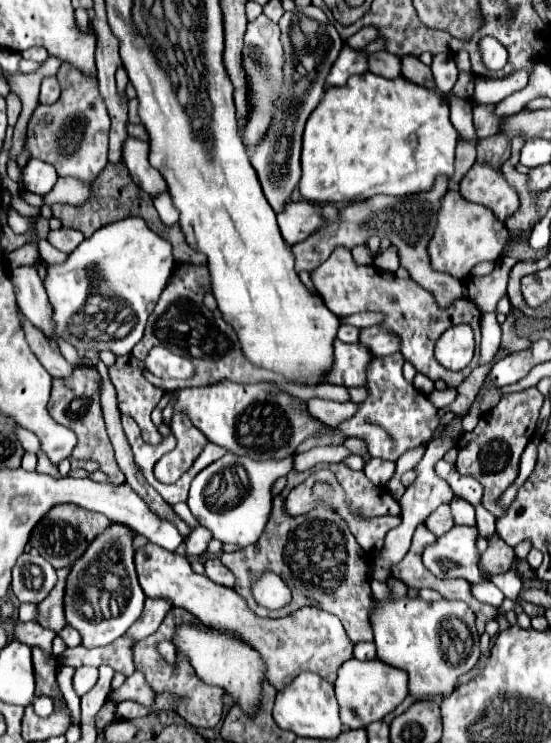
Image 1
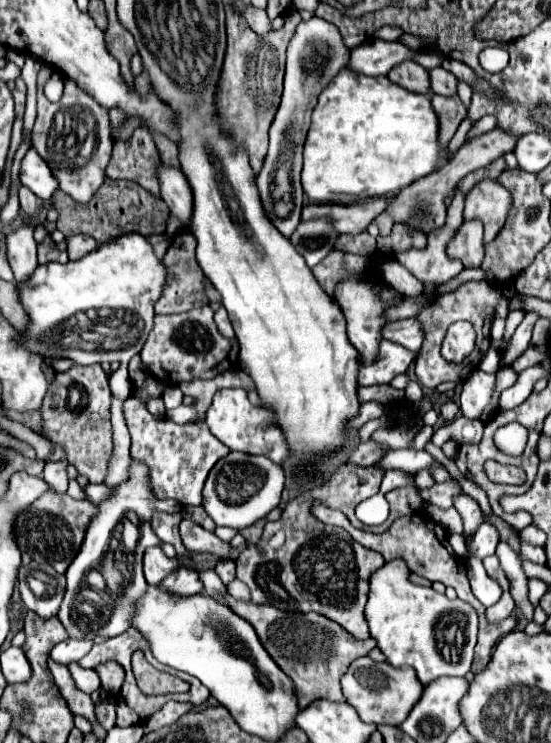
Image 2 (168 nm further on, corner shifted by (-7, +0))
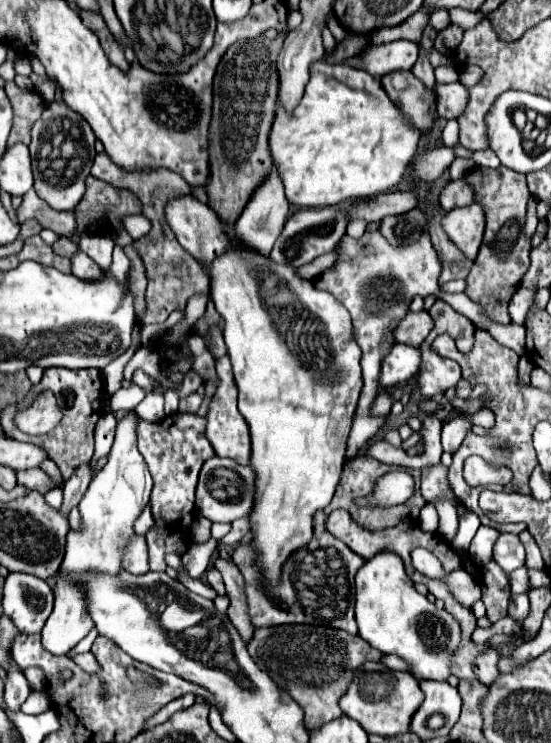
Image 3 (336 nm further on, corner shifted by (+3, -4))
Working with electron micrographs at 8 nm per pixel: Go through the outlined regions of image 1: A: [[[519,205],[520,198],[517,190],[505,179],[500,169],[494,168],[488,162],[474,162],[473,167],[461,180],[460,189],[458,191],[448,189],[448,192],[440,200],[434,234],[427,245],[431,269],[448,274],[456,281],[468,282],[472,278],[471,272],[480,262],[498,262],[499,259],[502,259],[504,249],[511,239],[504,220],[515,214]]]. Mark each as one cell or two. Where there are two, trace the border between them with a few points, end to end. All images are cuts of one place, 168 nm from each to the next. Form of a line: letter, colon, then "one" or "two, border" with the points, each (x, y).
A: two, border (457, 191), (466, 199), (486, 206), (503, 222)

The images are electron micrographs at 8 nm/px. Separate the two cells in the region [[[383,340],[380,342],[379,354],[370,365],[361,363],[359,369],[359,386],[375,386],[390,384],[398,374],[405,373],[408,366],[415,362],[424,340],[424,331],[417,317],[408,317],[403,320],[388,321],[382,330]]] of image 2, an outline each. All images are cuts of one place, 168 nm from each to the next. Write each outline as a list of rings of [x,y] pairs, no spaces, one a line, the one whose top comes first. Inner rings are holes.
[[[408,317],[388,321],[382,330],[382,337],[404,346],[407,350],[419,353],[424,340],[424,331],[417,317]]]
[[[381,340],[379,354],[370,365],[361,363],[359,369],[359,386],[390,384],[398,374],[405,373],[408,366],[415,362],[417,352],[407,350],[404,346],[391,340]]]

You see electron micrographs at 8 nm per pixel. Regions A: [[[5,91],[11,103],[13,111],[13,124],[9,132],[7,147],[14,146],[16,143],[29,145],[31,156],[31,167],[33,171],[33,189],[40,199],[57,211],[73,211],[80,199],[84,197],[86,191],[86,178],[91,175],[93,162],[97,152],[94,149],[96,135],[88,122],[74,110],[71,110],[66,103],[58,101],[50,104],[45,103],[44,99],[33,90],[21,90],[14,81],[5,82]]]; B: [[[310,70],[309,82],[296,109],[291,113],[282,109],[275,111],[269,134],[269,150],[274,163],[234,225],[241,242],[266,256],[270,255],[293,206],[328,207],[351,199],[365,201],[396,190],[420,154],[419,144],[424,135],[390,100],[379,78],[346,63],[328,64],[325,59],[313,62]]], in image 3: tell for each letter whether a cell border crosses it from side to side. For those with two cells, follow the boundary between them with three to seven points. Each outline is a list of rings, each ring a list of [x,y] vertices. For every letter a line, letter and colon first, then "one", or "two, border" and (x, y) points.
A: two, border (47, 104), (31, 125), (29, 144)
B: two, border (274, 162), (284, 188), (285, 197), (292, 206)

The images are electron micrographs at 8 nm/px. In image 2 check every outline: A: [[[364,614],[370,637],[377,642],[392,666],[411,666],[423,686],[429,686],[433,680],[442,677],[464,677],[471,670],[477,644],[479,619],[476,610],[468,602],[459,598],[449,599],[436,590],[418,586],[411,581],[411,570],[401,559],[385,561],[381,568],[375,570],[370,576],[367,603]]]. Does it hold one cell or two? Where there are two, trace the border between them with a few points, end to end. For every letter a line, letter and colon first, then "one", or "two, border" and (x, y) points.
A: one

